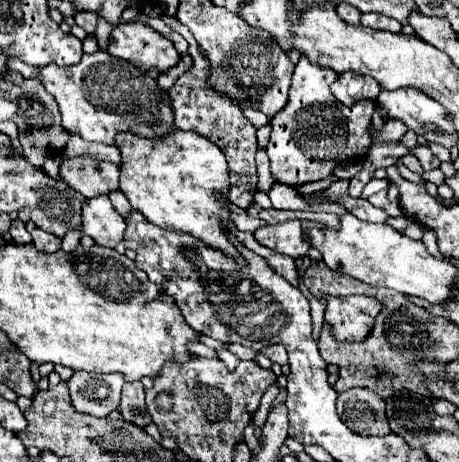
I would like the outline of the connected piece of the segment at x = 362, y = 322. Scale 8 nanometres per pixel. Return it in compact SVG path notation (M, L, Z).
M366 295L326 297L326 319L330 335L340 343L360 343L370 335L378 313L384 309L380 301Z

